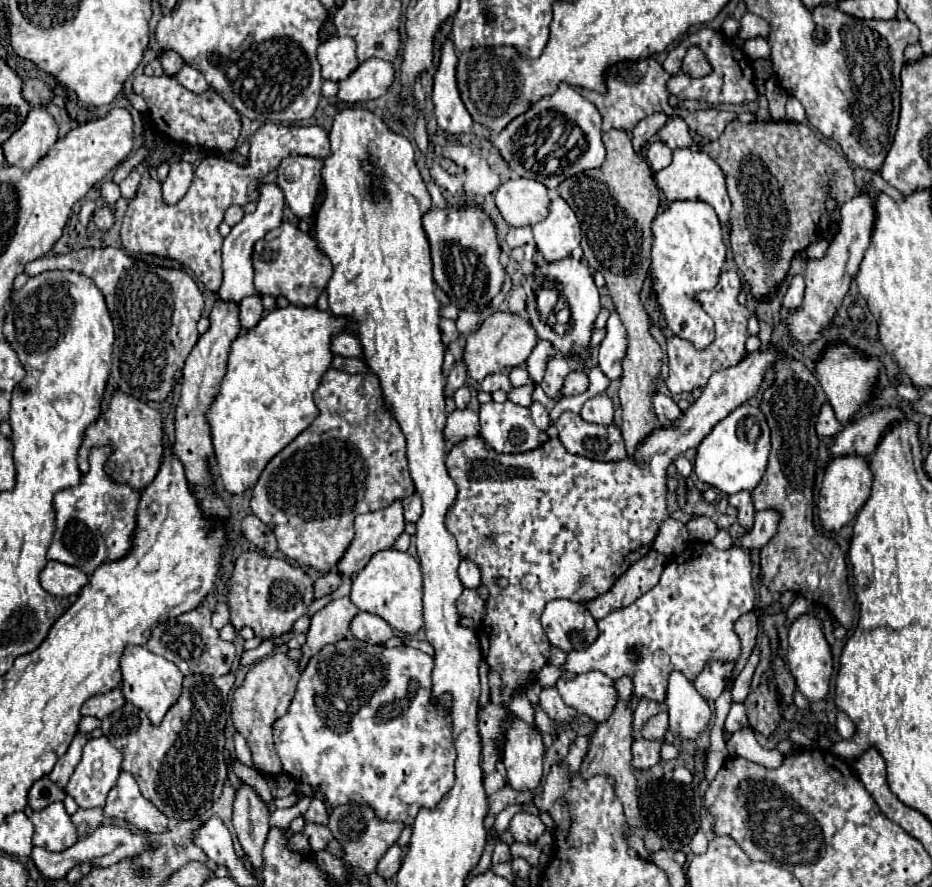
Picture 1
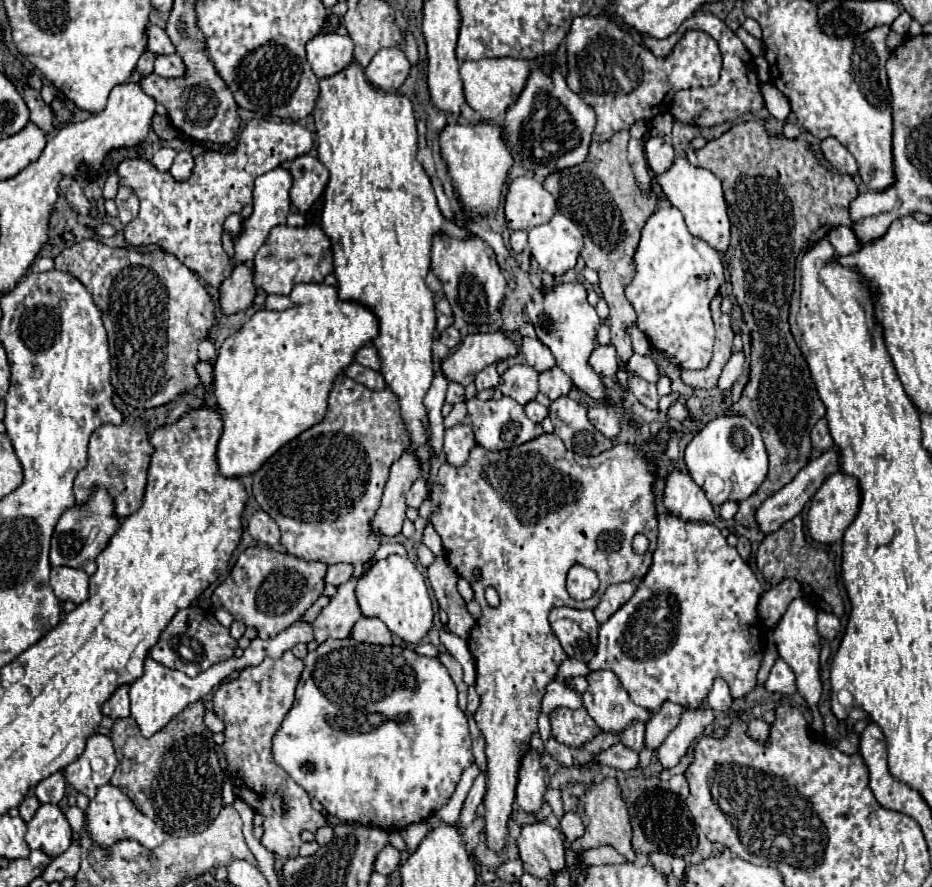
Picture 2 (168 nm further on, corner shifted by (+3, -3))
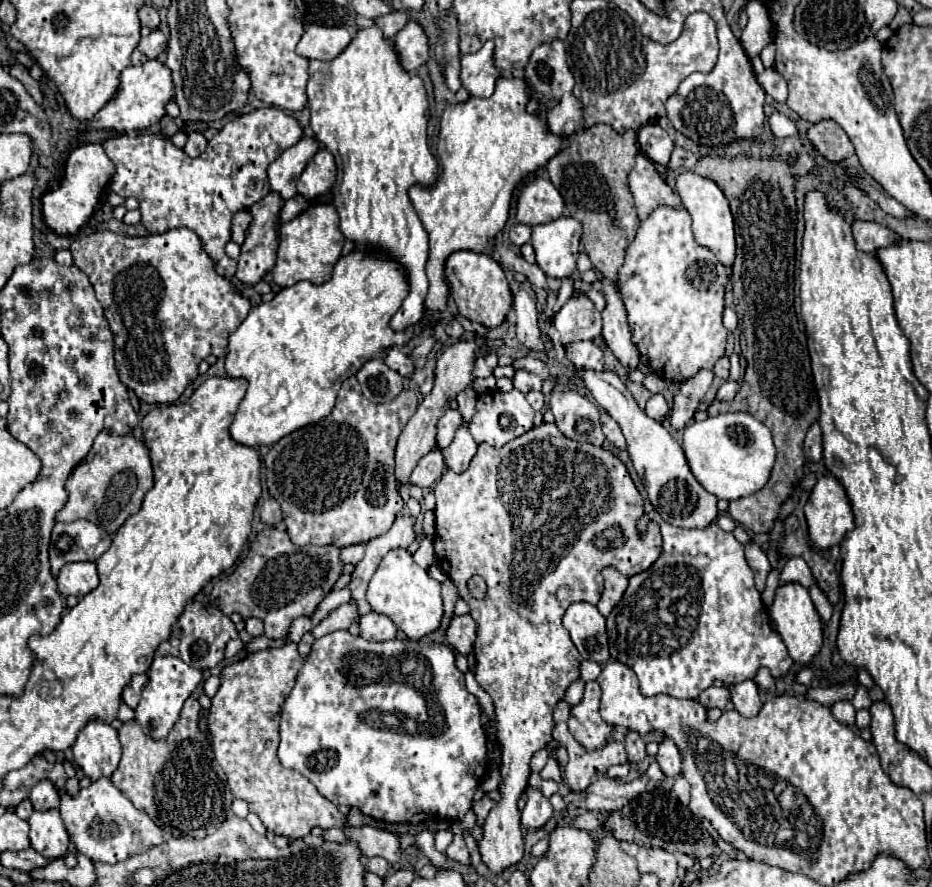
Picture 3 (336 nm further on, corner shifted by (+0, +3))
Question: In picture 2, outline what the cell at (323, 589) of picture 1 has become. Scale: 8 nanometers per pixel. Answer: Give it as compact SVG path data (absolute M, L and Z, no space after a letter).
M334 564L334 566L328 566L328 572L326 572L326 584L332 584L332 586L342 586L346 580L352 578L352 566L350 564Z

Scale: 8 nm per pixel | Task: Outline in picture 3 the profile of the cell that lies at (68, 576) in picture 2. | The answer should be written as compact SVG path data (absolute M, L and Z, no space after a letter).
M73 562L65 564L57 576L57 586L59 592L69 596L85 596L91 590L99 586L99 576L97 576L97 564L95 562Z

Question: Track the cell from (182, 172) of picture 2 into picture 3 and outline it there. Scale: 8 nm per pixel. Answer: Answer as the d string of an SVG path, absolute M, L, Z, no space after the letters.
M191 132L183 150L185 150L187 156L193 156L195 158L195 156L203 154L205 148L207 148L207 138L201 132Z

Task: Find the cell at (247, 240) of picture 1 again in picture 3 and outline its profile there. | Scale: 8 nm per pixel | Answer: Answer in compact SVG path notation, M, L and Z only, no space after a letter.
M303 136L297 144L287 148L275 162L269 164L269 184L271 190L279 192L285 200L293 198L297 194L297 178L303 174L305 166L313 160L321 144L317 138Z

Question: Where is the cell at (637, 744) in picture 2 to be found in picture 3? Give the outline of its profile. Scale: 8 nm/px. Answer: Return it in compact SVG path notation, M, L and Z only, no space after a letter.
M629 732L625 736L625 748L627 748L631 764L637 764L645 758L645 742L641 740L641 736L637 732Z

